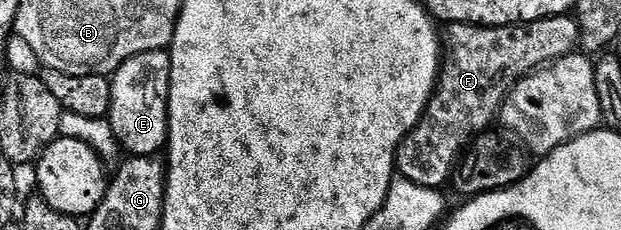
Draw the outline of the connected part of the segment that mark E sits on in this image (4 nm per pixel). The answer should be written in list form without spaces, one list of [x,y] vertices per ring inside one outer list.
[[[167,51],[136,55],[111,76],[111,108],[108,121],[117,145],[134,158],[157,155],[167,145],[169,56]]]

